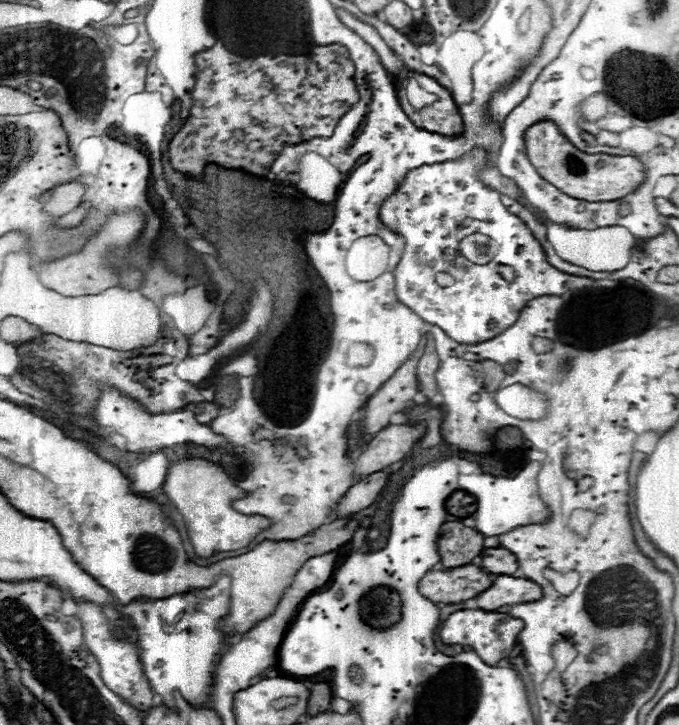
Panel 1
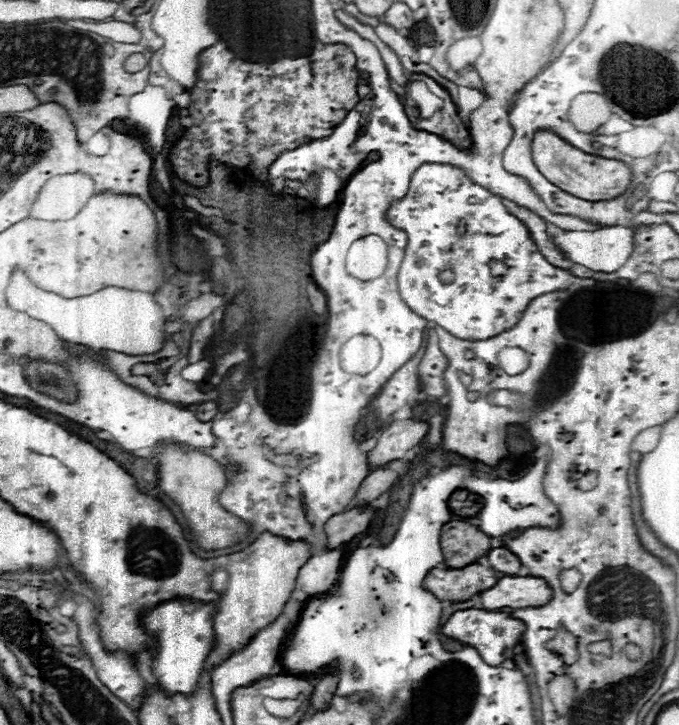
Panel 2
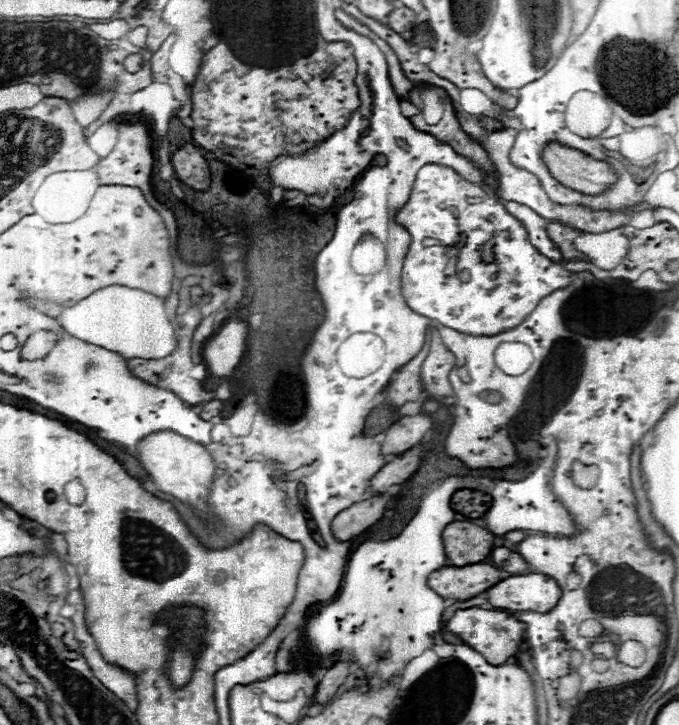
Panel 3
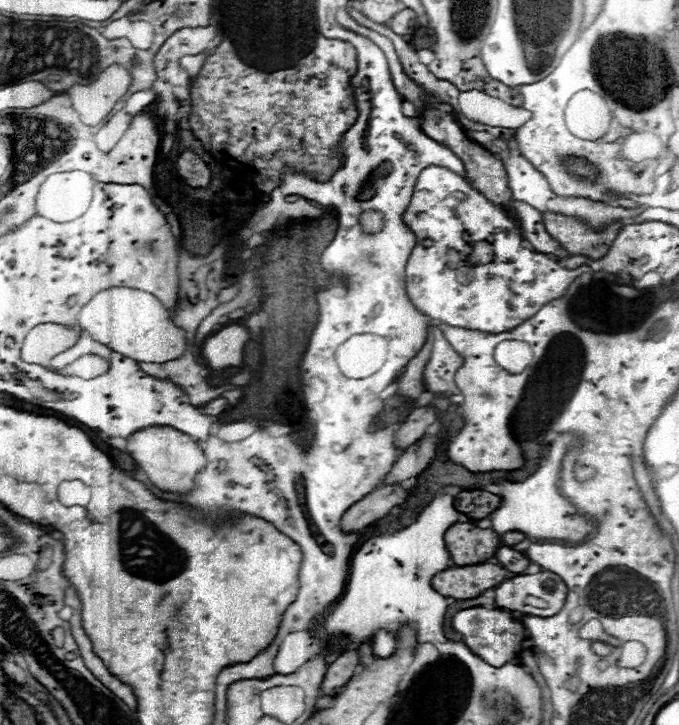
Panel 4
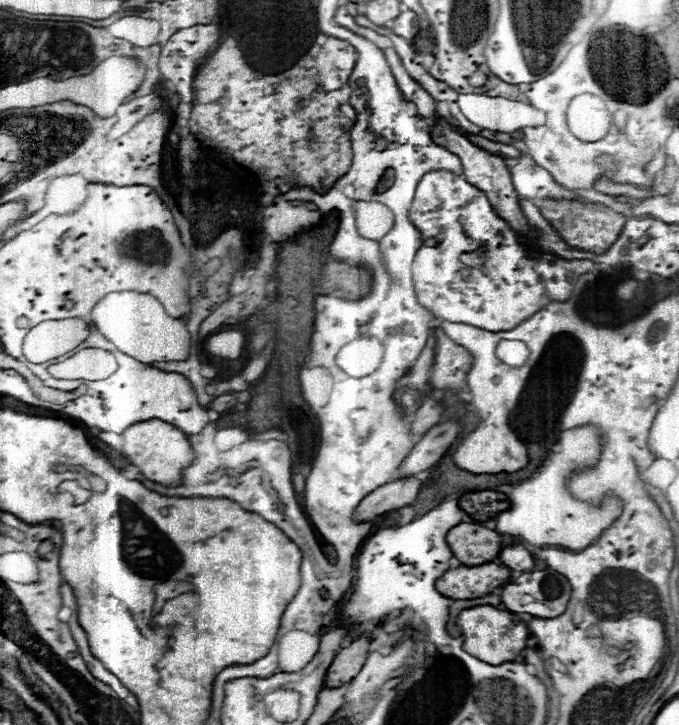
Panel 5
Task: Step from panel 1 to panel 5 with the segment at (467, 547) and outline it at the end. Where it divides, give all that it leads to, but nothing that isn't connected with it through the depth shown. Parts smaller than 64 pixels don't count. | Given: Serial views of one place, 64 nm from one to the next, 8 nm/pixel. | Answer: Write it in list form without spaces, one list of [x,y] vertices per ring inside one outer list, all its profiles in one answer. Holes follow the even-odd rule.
[[[462,522],[448,532],[446,540],[454,558],[458,558],[464,566],[490,562],[498,556],[502,548],[502,534],[480,524]]]

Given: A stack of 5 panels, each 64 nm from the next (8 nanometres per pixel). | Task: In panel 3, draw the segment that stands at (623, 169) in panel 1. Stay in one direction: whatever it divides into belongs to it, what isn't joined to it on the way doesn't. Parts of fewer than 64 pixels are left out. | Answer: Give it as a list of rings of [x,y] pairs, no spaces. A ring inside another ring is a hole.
[[[558,142],[544,146],[542,162],[562,186],[590,196],[606,192],[618,180],[614,168],[608,162],[596,160]]]

